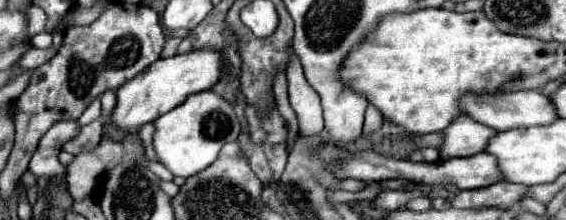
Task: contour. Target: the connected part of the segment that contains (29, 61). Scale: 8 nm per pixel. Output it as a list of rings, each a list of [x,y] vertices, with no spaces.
[[[54,34],[54,42],[52,42],[52,46],[50,48],[32,48],[32,50],[28,50],[22,58],[20,58],[20,62],[18,62],[18,66],[20,68],[26,68],[26,70],[34,70],[34,68],[38,68],[38,66],[42,66],[42,64],[46,64],[50,58],[54,58],[56,54],[58,54],[58,50],[60,50],[60,46],[62,46],[62,34]]]

